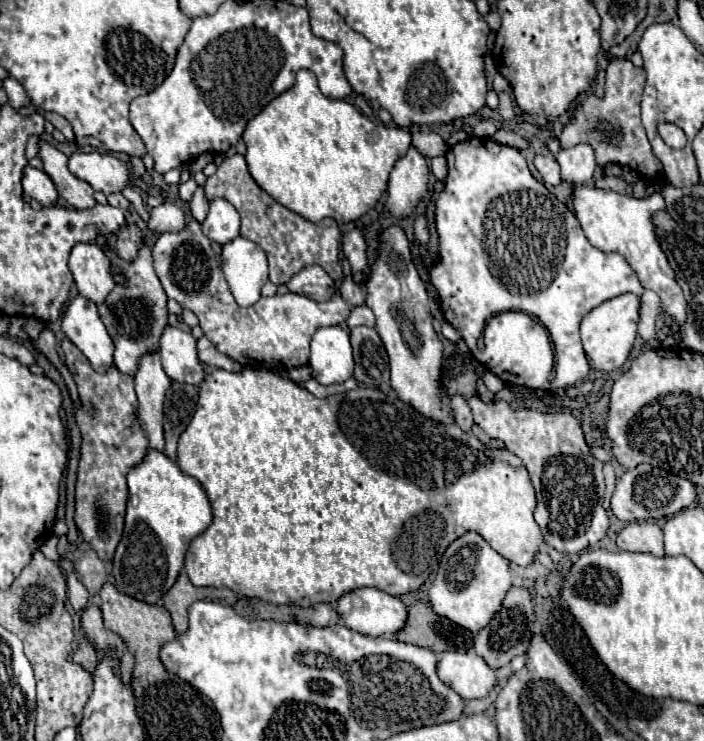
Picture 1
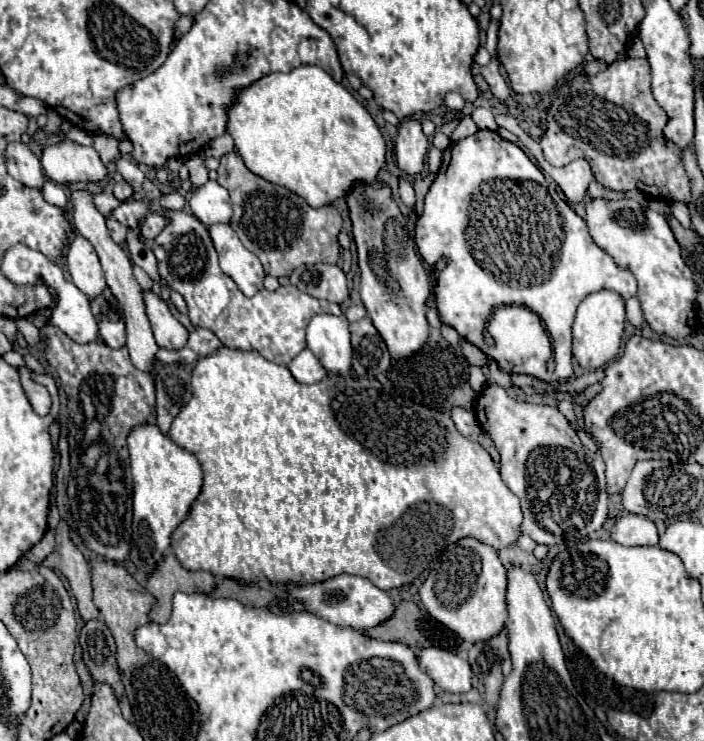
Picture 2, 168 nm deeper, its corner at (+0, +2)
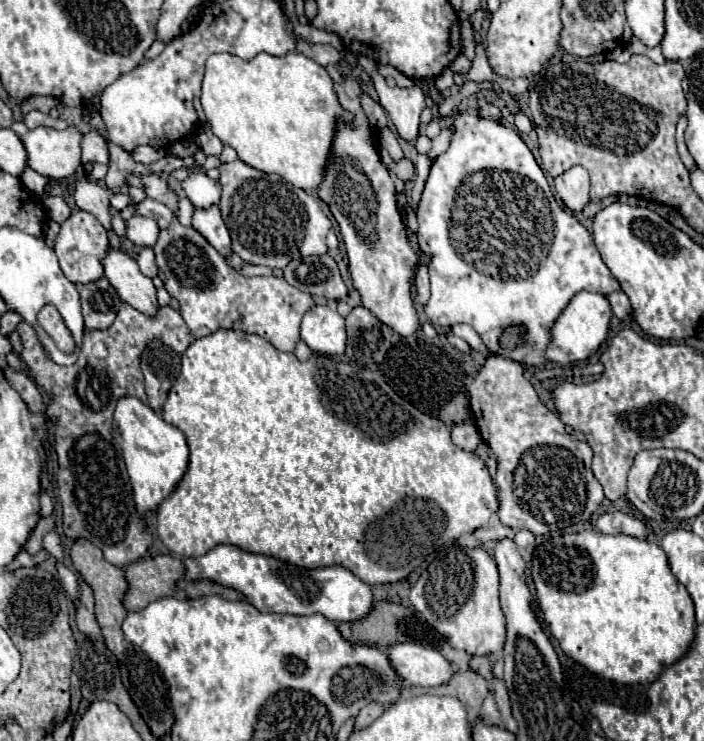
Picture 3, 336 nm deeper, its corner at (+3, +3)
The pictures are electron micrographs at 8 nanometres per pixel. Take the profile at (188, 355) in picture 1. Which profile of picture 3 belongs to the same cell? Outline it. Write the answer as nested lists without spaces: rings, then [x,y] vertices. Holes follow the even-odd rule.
[[[108,249],[102,257],[104,277],[118,291],[120,299],[142,311],[144,315],[154,315],[158,311],[156,287],[150,277],[142,275],[138,263],[122,249]]]

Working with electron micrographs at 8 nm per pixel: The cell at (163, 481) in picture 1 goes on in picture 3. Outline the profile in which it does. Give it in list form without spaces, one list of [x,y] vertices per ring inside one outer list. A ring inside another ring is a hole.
[[[120,397],[114,409],[114,437],[122,447],[122,457],[134,489],[134,501],[138,511],[150,517],[150,511],[174,491],[176,483],[188,467],[188,445],[180,429],[166,423],[160,413],[150,409],[138,397]]]

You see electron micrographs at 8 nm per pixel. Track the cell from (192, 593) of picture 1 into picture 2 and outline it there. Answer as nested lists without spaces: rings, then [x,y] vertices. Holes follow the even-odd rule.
[[[167,554],[159,562],[153,576],[147,580],[147,590],[157,598],[157,606],[151,612],[153,622],[167,622],[171,618],[171,598],[175,592],[205,592],[211,594],[217,582],[209,572],[185,570],[175,554]]]

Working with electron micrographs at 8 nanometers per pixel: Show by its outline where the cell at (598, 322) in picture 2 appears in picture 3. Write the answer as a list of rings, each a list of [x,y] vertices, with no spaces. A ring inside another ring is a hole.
[[[590,291],[576,293],[576,297],[572,297],[570,303],[566,305],[564,313],[560,313],[560,317],[552,323],[550,343],[544,353],[546,359],[558,365],[570,365],[588,359],[604,343],[610,327],[610,317],[612,317],[612,309],[604,295],[590,293]]]

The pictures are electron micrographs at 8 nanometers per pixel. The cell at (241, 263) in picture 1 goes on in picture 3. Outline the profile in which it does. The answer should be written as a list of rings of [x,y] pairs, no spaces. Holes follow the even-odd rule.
[[[212,205],[208,209],[194,209],[192,221],[194,221],[194,229],[198,233],[202,233],[208,239],[208,243],[212,247],[216,247],[216,251],[220,255],[226,257],[232,251],[230,235],[228,235],[228,229],[220,217],[218,205]]]

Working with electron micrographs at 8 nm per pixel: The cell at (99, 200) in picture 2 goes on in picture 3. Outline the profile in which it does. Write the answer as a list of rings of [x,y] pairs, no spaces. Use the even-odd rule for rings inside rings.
[[[76,211],[72,213],[64,223],[60,223],[60,233],[56,235],[54,241],[54,251],[56,257],[60,261],[60,269],[62,273],[76,285],[84,285],[90,281],[96,281],[104,275],[104,267],[102,267],[102,257],[108,249],[108,235],[106,229],[96,221],[96,217],[92,217],[86,211]]]

